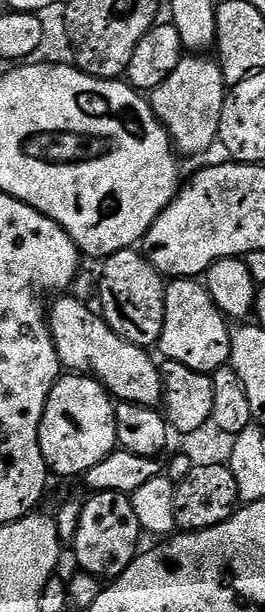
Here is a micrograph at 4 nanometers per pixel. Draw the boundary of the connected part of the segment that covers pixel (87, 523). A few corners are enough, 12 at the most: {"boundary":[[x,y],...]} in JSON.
{"boundary":[[123,492],[84,500],[74,541],[81,569],[120,576],[142,529]]}

